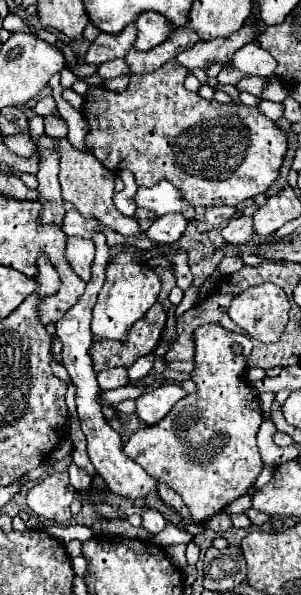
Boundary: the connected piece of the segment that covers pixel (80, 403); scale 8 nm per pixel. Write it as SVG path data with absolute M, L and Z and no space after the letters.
M96 231L96 235L92 235L92 241L96 245L96 257L94 257L94 263L92 263L92 279L86 283L86 291L84 295L76 301L76 305L72 305L66 315L56 323L56 337L60 339L62 343L62 363L64 367L68 369L68 375L72 379L72 383L76 385L76 407L78 407L78 417L80 417L80 427L86 435L86 441L88 441L88 455L90 455L90 461L94 463L96 471L98 471L98 477L104 481L104 485L112 491L112 493L118 493L118 495L124 495L128 499L138 499L138 497L146 497L148 501L148 507L152 509L158 509L170 523L174 525L180 525L184 527L188 533L192 535L198 535L204 531L204 527L200 525L188 525L184 523L174 511L170 511L168 507L162 505L160 497L158 497L158 491L156 491L156 479L152 479L150 475L146 475L142 471L140 465L136 465L132 459L128 459L124 453L122 453L122 439L118 435L118 431L114 431L110 427L110 423L104 419L102 415L102 407L98 403L98 395L100 395L100 387L96 383L96 371L92 371L92 357L88 355L88 349L92 347L92 333L90 333L90 321L92 321L92 307L96 303L96 297L104 285L104 273L106 273L106 267L108 267L108 261L110 261L110 247L106 245L106 235Z

